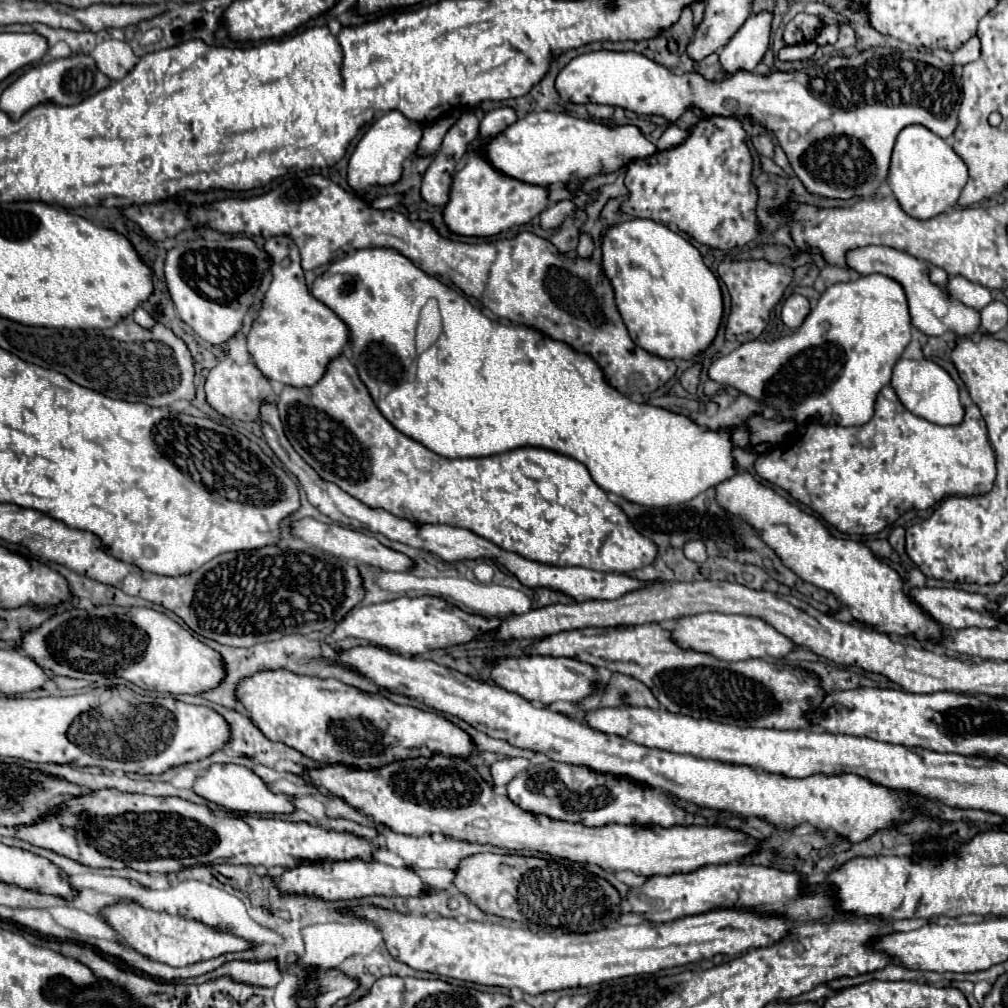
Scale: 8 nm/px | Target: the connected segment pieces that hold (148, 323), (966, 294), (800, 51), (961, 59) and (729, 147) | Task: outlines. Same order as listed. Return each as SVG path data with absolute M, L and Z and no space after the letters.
M137 307L137 309L133 311L133 321L135 321L137 325L141 325L141 327L153 327L153 323L155 323L155 319L153 319L145 309L141 309L141 307Z
M951 277L949 283L947 283L947 291L953 299L961 301L963 305L967 307L973 307L977 311L981 311L985 305L991 303L991 293L989 289L985 289L983 285L979 283L973 283L965 277Z
M815 41L809 43L797 43L797 45L785 45L779 49L777 59L779 61L799 61L799 59L809 59L817 49Z
M973 37L953 53L953 59L955 59L955 65L965 65L979 59L979 55L981 55L981 43L977 37Z
M703 117L679 147L657 151L645 159L635 159L627 167L625 187L629 189L629 199L621 205L621 209L633 217L665 219L667 225L675 225L701 245L729 251L753 241L759 235L759 223L755 217L757 189L751 181L751 167L753 161L741 123L733 117Z

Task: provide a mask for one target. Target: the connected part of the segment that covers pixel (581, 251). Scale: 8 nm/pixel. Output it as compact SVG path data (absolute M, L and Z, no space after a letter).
M581 235L579 237L579 247L577 247L577 255L579 257L591 257L593 255L593 249L595 249L595 245L593 245L593 241L587 237L587 235Z

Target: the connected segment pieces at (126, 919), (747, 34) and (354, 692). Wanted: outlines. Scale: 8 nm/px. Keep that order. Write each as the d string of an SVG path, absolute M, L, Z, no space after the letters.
M117 903L105 909L105 921L123 935L123 943L127 947L133 947L135 951L139 951L141 955L173 965L173 967L185 967L185 965L193 965L199 961L207 961L207 959L215 959L219 955L227 955L227 953L239 953L239 951L247 951L253 947L251 941L237 937L233 933L225 933L225 931L217 931L201 921L195 919L185 919L179 915L169 915L169 913L161 913L161 911L151 911L145 909L137 903Z
M759 11L739 27L739 31L719 53L723 73L733 73L737 69L753 71L757 67L757 63L763 59L769 47L771 23L773 23L773 13Z
M261 671L249 679L243 679L237 689L239 703L251 713L253 723L263 731L271 741L283 741L285 745L301 751L313 761L325 765L347 765L353 769L379 769L393 761L413 759L413 757L433 757L443 753L445 757L469 757L475 753L473 739L447 721L443 715L421 711L409 705L395 705L379 693L365 693L361 689L349 687L337 679L317 679L303 677L291 671Z

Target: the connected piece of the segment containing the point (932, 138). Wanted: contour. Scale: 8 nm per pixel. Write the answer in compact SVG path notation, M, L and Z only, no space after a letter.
M907 125L897 135L887 183L907 215L915 219L931 219L957 203L967 183L967 167L945 139L923 125Z

